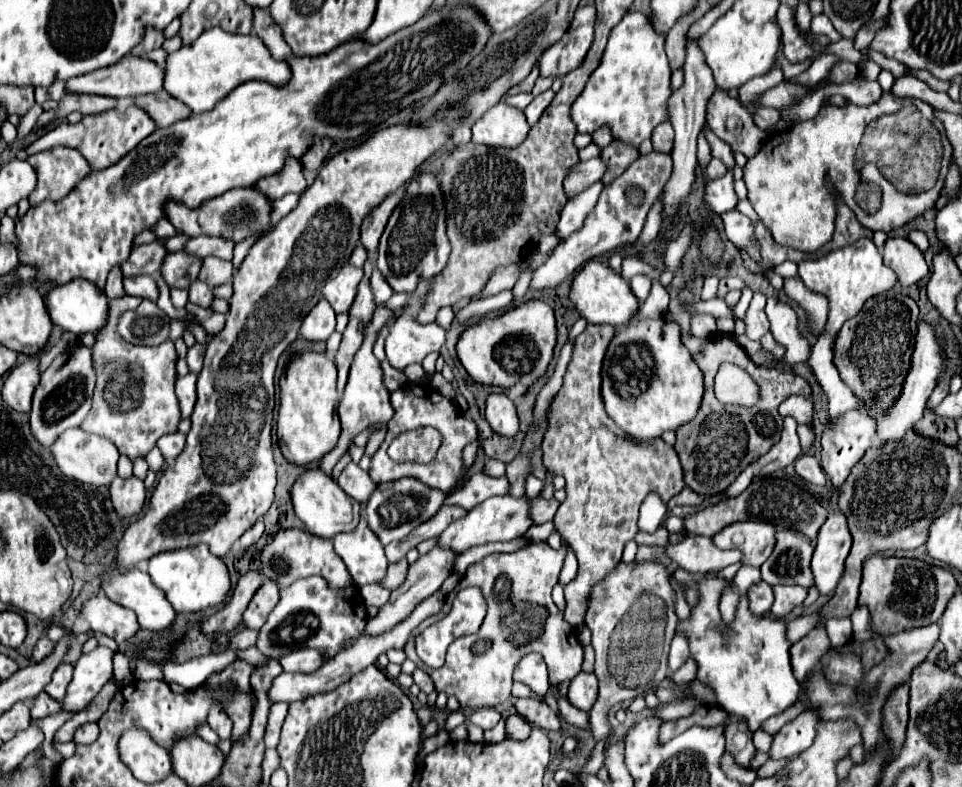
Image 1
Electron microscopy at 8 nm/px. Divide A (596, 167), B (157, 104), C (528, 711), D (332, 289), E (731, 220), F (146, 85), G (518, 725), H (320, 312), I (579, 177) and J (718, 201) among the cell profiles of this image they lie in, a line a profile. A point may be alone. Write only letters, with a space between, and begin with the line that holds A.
A I
B
C
D
E
F
G
H
J

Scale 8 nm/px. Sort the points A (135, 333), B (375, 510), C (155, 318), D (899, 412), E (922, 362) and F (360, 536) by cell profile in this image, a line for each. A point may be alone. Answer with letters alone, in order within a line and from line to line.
A C
B
D E
F

